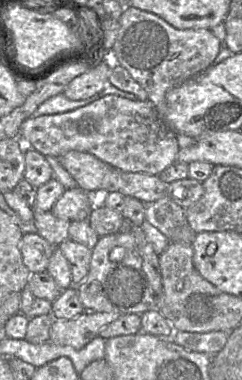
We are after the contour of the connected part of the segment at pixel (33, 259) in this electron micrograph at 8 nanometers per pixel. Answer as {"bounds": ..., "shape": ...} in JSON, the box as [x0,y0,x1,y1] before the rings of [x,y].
{"bounds":[20,233,54,273],"shape":[[[37,233],[23,234],[20,242],[23,263],[31,273],[46,271],[54,248]]]}

